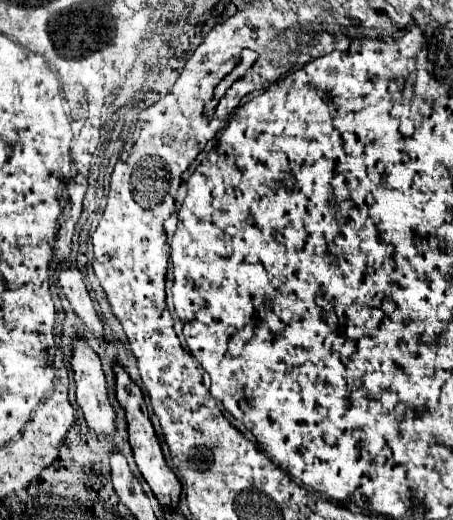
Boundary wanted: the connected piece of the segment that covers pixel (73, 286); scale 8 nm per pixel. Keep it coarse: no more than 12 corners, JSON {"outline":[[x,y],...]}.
{"outline":[[78,269],[60,271],[60,287],[94,337],[104,333]]}

